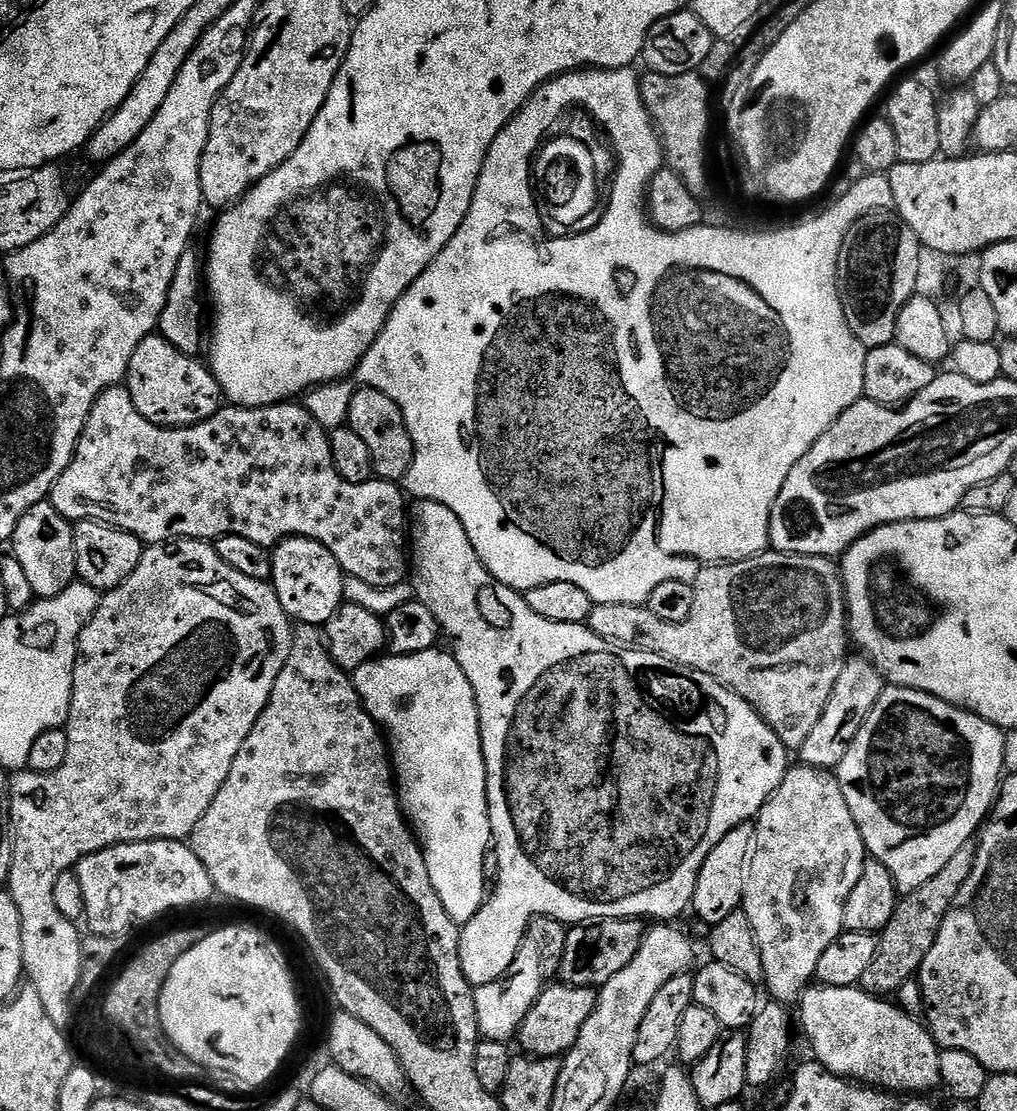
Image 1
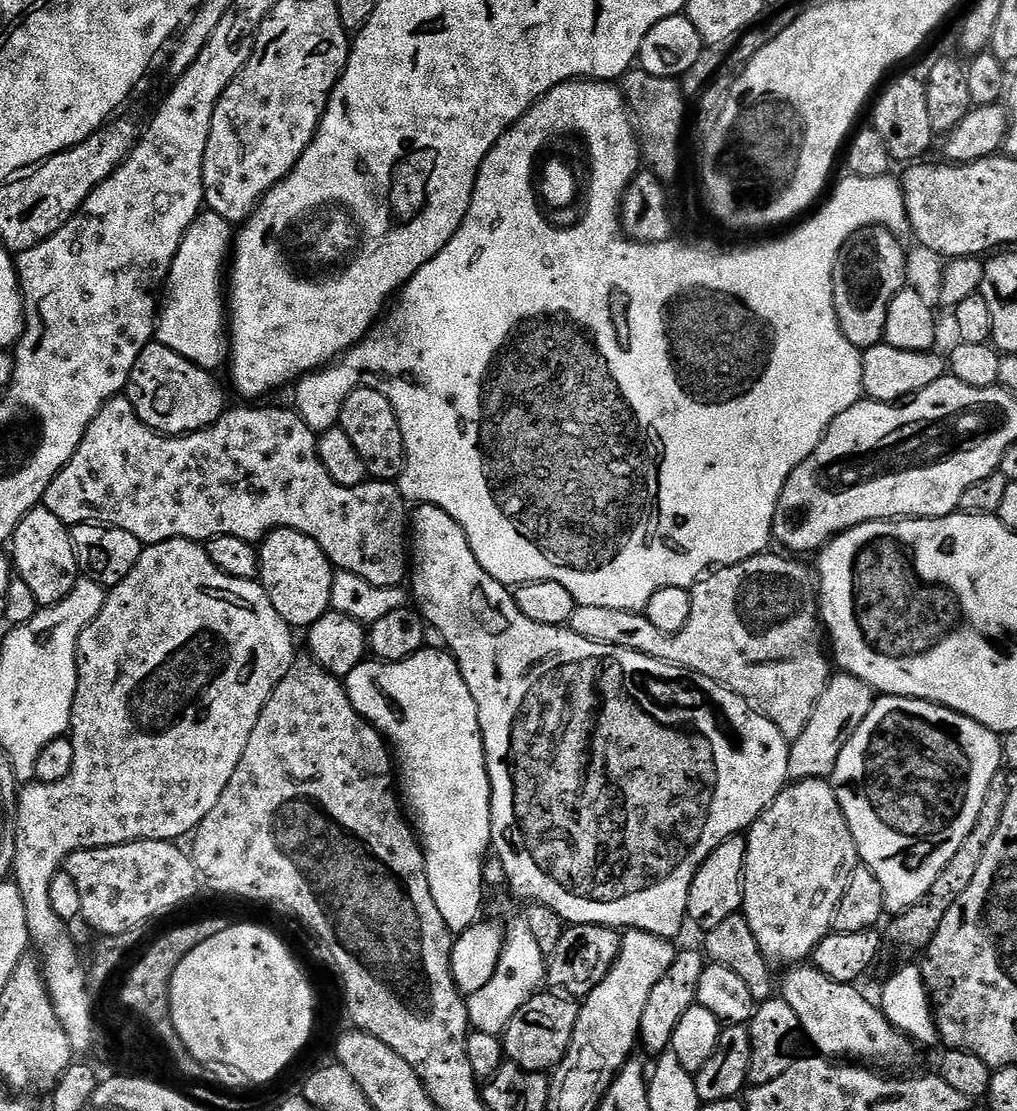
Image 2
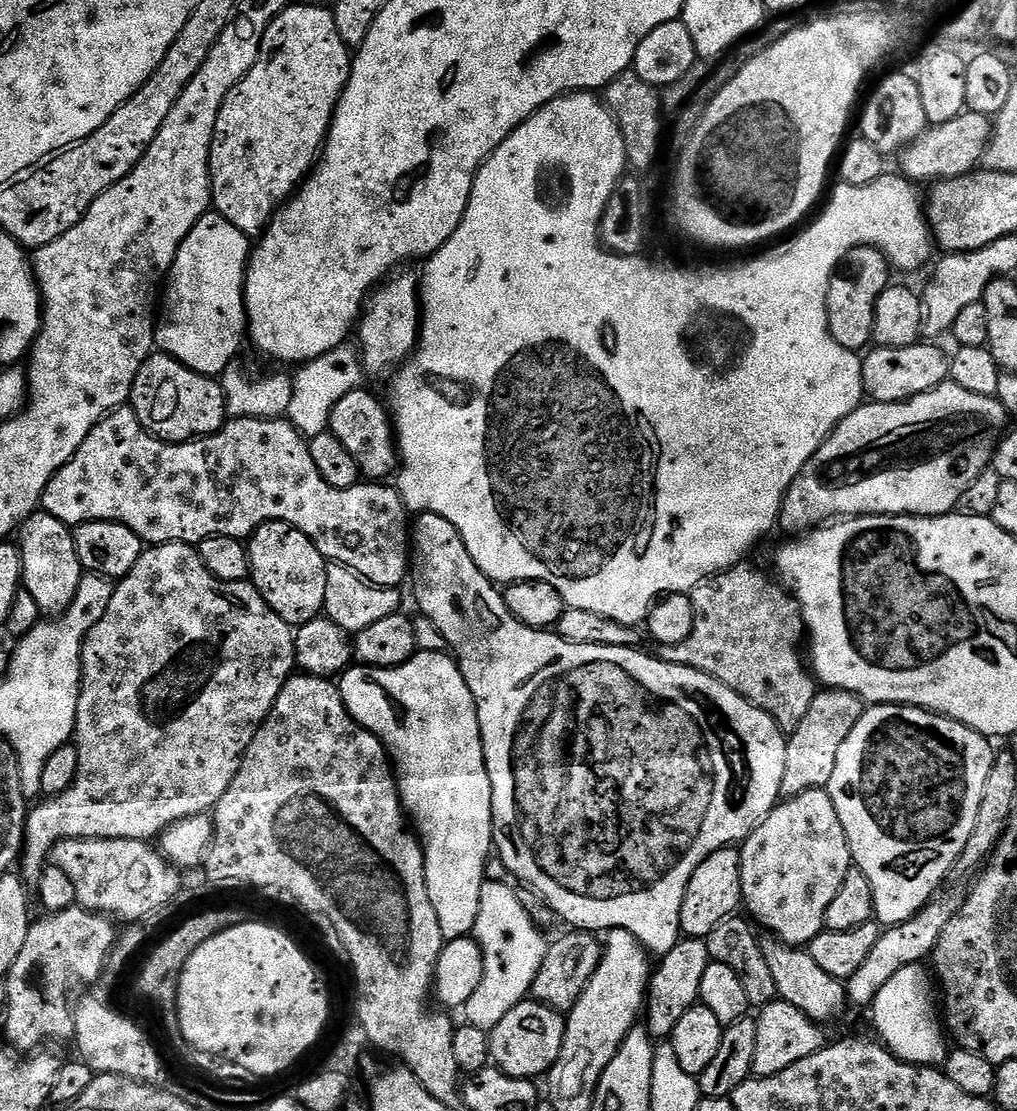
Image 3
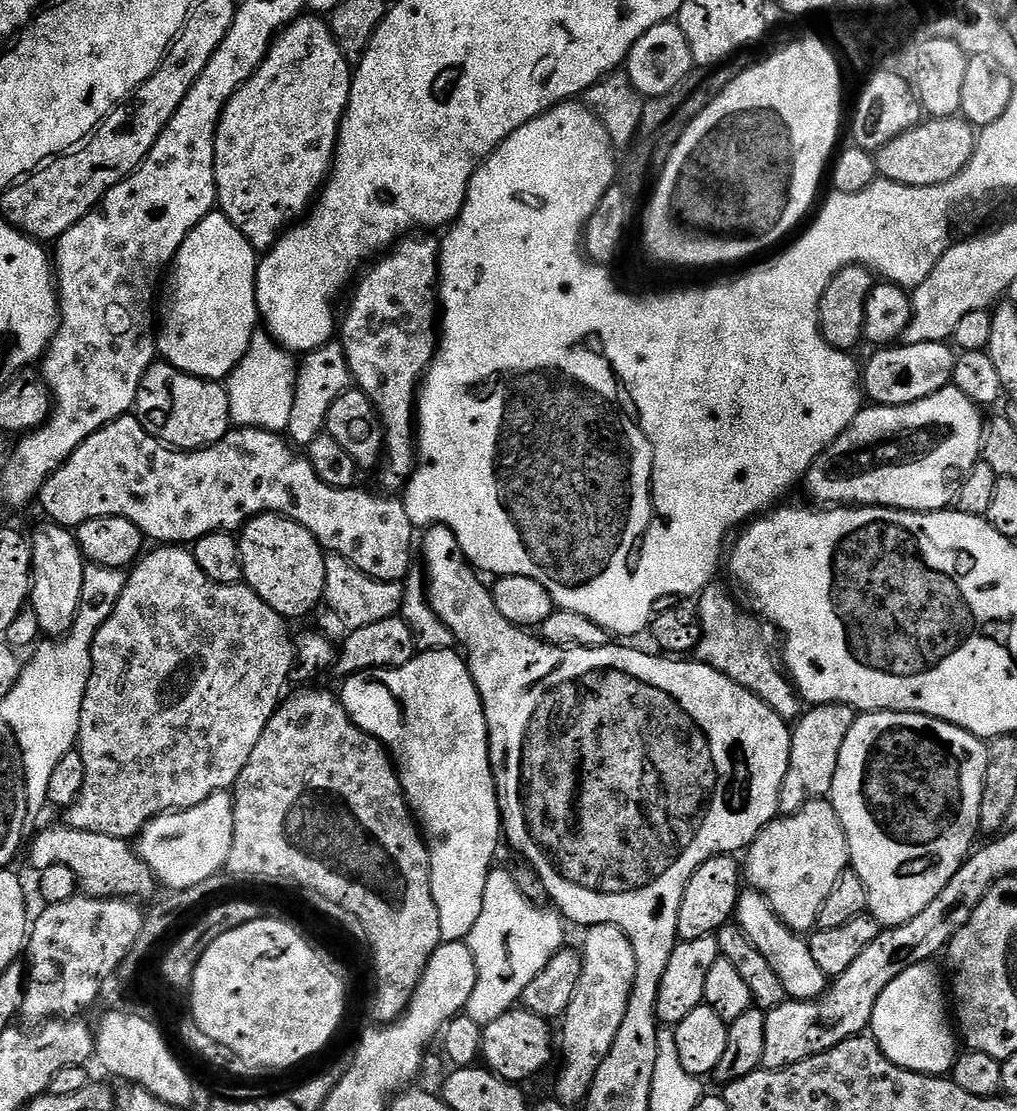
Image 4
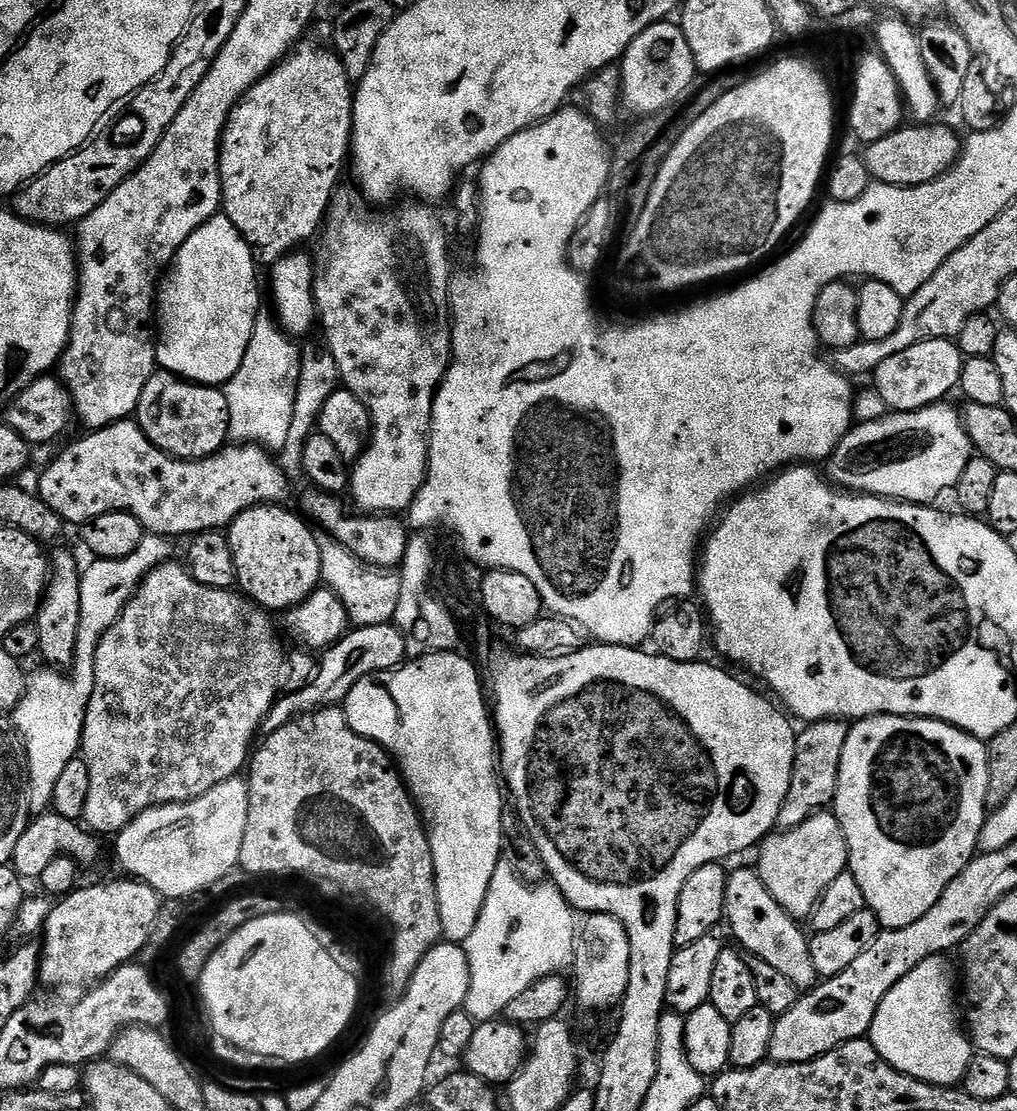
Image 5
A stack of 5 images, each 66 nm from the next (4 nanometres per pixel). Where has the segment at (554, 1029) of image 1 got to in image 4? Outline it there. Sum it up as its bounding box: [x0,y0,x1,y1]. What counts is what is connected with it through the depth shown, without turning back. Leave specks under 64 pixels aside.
[482,1006,552,1082]

